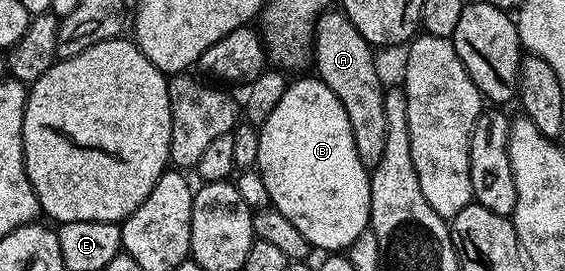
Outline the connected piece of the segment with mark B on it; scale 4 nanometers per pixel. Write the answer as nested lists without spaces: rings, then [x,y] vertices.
[[[309,75],[309,77],[302,78],[297,85],[296,82],[289,84],[286,95],[282,95],[282,103],[278,103],[278,107],[274,107],[270,119],[266,119],[266,123],[259,126],[258,132],[260,138],[258,139],[258,159],[255,172],[260,174],[262,183],[266,183],[271,208],[286,215],[286,219],[290,219],[290,223],[294,223],[294,227],[298,227],[298,231],[302,231],[302,235],[306,235],[309,246],[316,248],[317,245],[320,249],[328,249],[324,251],[347,250],[369,228],[372,212],[370,211],[370,173],[364,168],[362,159],[358,159],[358,151],[354,147],[354,131],[350,131],[350,119],[344,117],[342,103],[338,103],[336,96],[329,93],[325,85],[321,85],[319,77]]]

